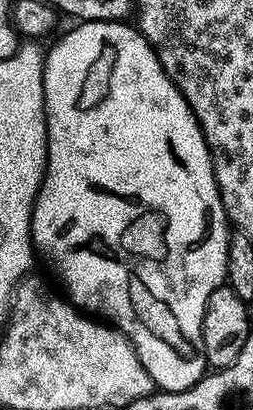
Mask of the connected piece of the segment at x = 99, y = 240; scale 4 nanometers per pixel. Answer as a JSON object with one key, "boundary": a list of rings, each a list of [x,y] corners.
{"boundary":[[[84,21],[73,27],[75,29],[68,30],[51,49],[45,50],[42,62],[46,108],[46,174],[42,177],[30,216],[30,240],[33,248],[37,252],[39,249],[43,259],[58,272],[63,285],[61,288],[70,304],[120,330],[132,343],[144,371],[148,371],[159,390],[167,393],[184,391],[208,372],[206,356],[202,350],[204,307],[208,303],[208,295],[212,295],[212,291],[216,291],[216,287],[225,282],[228,239],[232,232],[214,178],[210,149],[192,107],[188,107],[184,95],[180,95],[172,79],[168,79],[153,47],[133,24],[121,21]]]}

